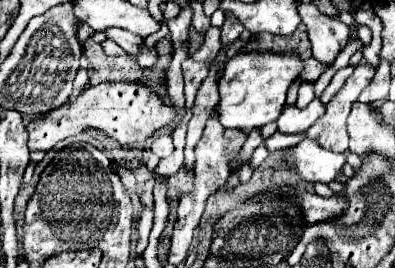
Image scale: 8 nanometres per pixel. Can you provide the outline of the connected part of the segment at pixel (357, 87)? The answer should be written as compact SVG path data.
M362 60L356 66L354 74L340 88L340 92L328 102L326 114L306 130L306 136L316 140L326 150L344 152L348 148L348 138L350 138L346 136L346 116L350 114L350 108L358 100L360 92L370 84L374 72L376 70L366 60Z

